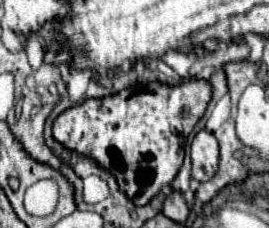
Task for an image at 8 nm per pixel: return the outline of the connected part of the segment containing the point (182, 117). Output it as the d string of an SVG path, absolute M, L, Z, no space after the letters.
M203 79L177 87L155 85L153 93L121 91L105 99L87 99L63 111L53 123L55 141L107 169L117 179L121 193L137 207L147 205L165 185L171 185L183 165L185 139L211 99L211 87Z

